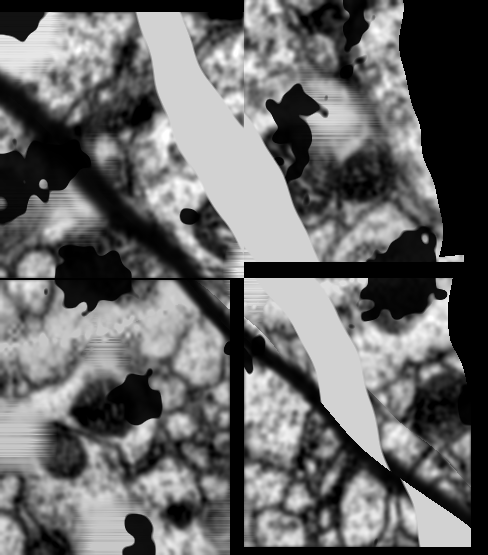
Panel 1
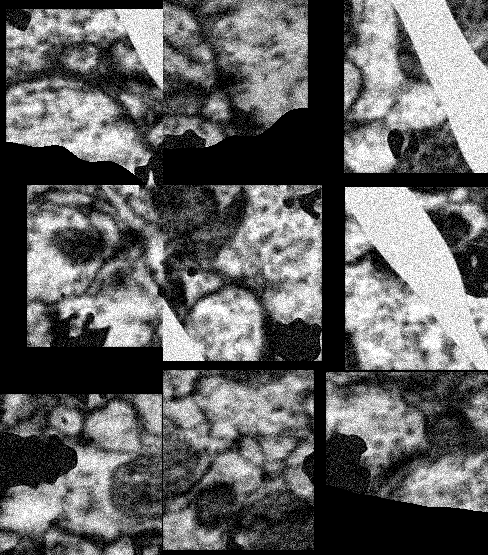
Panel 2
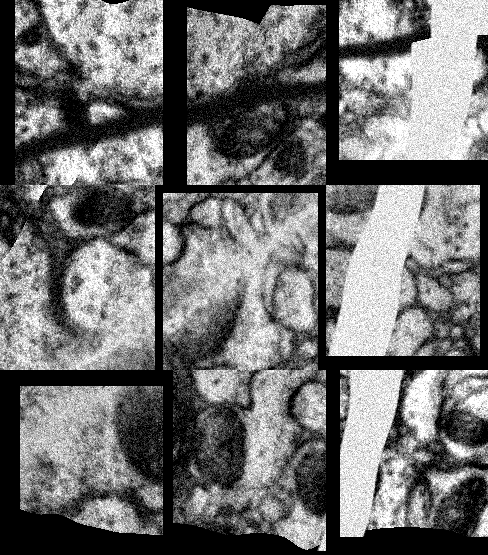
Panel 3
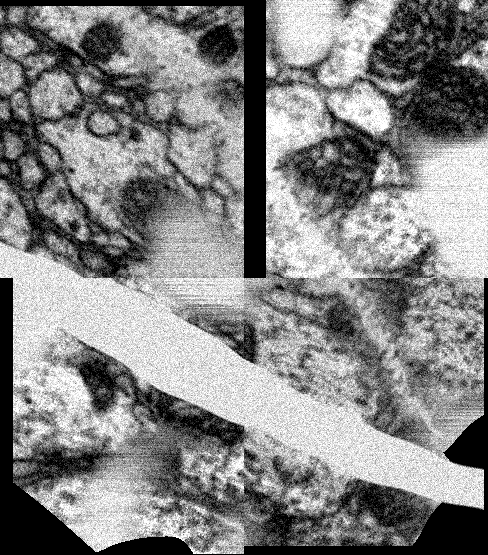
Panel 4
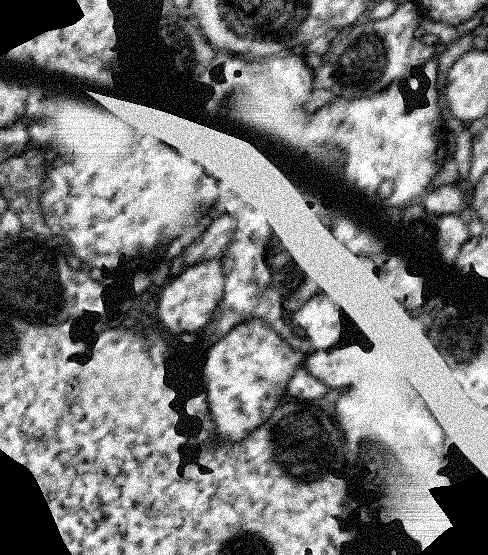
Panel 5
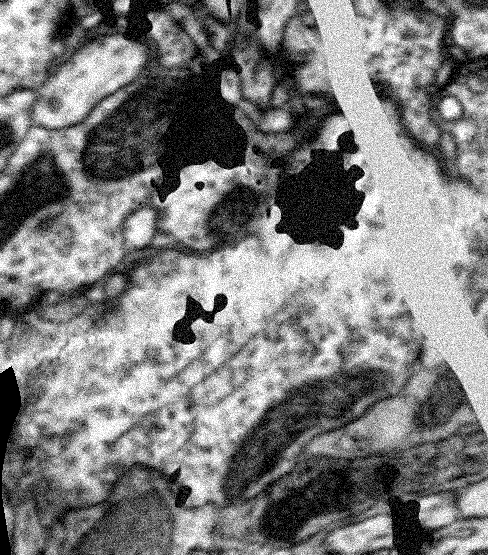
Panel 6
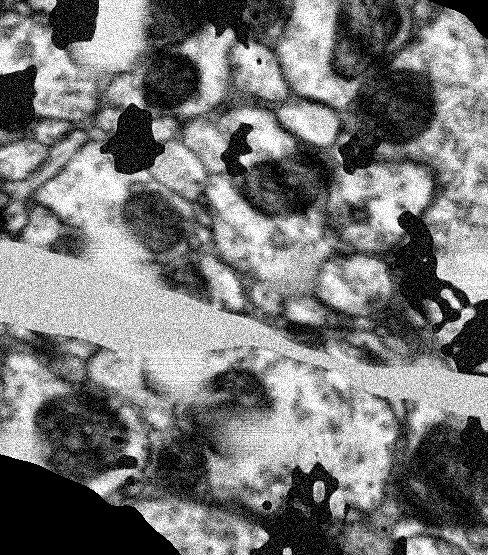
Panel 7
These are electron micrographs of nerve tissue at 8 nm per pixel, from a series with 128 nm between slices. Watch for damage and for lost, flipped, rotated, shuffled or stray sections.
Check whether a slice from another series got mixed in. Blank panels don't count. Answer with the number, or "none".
6

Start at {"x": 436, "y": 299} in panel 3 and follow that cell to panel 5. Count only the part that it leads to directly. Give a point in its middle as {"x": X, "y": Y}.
{"x": 450, "y": 198}

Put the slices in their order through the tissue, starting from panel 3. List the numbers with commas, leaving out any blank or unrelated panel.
3, 2, 4, 1, 7, 5

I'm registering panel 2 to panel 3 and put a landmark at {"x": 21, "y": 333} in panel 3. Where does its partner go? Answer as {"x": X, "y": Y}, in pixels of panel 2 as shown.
{"x": 295, "y": 287}

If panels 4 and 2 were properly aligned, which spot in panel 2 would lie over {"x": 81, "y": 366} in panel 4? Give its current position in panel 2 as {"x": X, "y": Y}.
{"x": 335, "y": 401}

